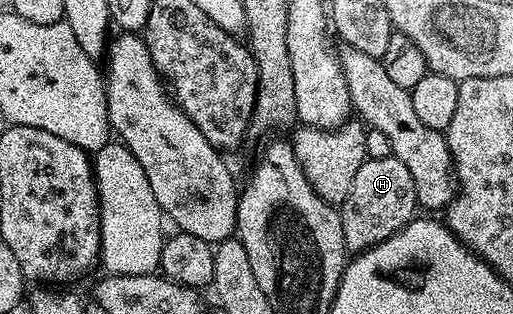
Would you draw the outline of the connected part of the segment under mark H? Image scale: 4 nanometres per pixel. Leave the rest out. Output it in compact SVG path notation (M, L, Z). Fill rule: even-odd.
M394 155L364 160L362 166L358 166L358 174L354 174L350 194L346 194L338 211L342 218L344 247L349 253L359 254L405 228L417 215L414 178L410 178L410 170Z

